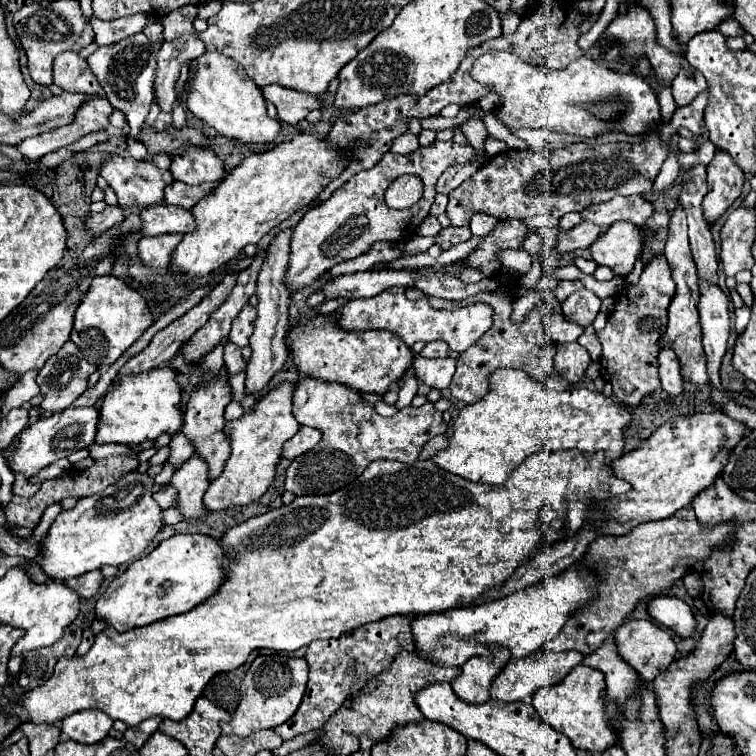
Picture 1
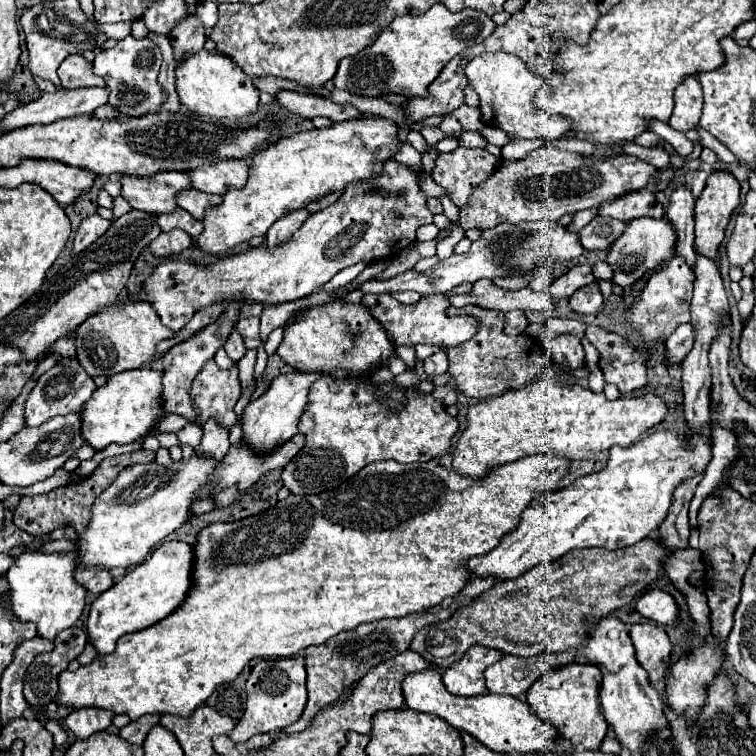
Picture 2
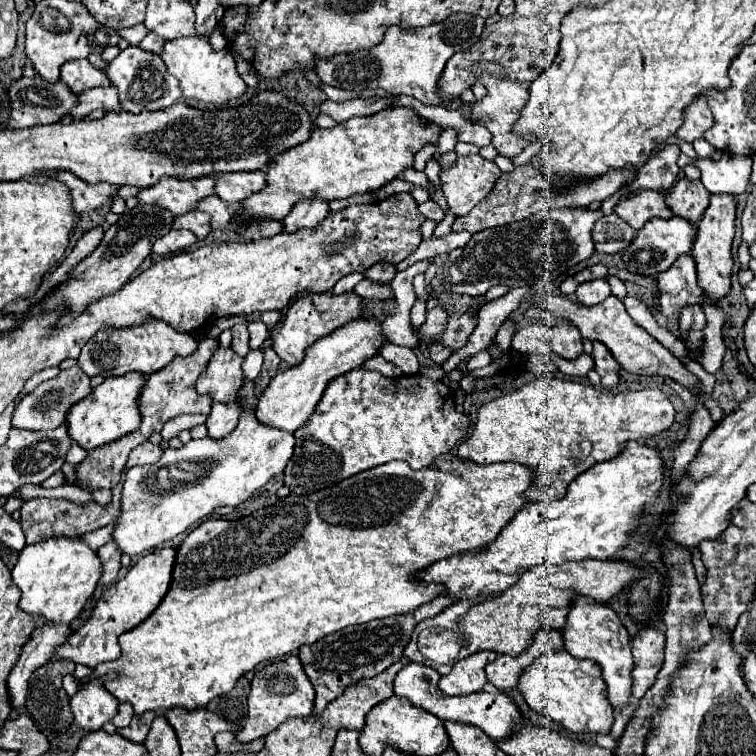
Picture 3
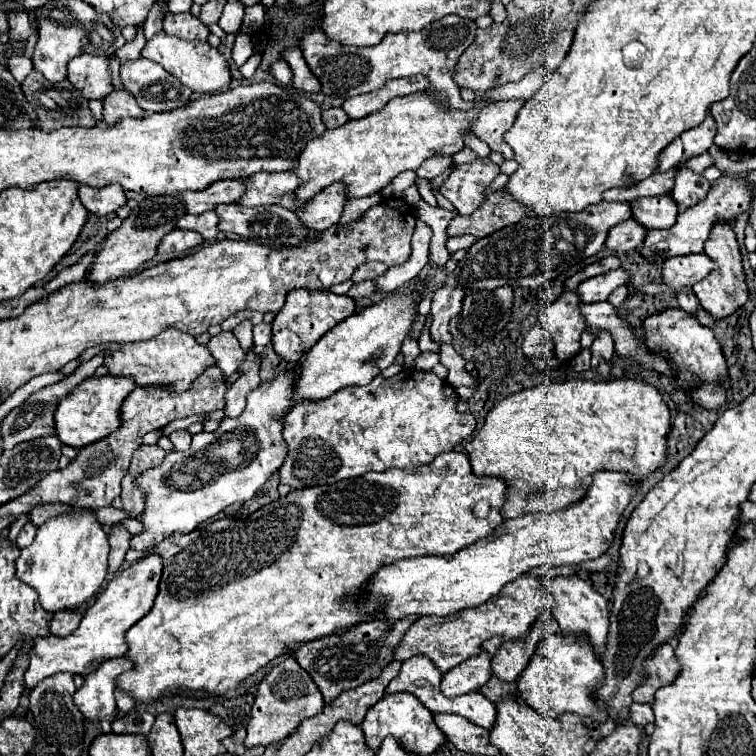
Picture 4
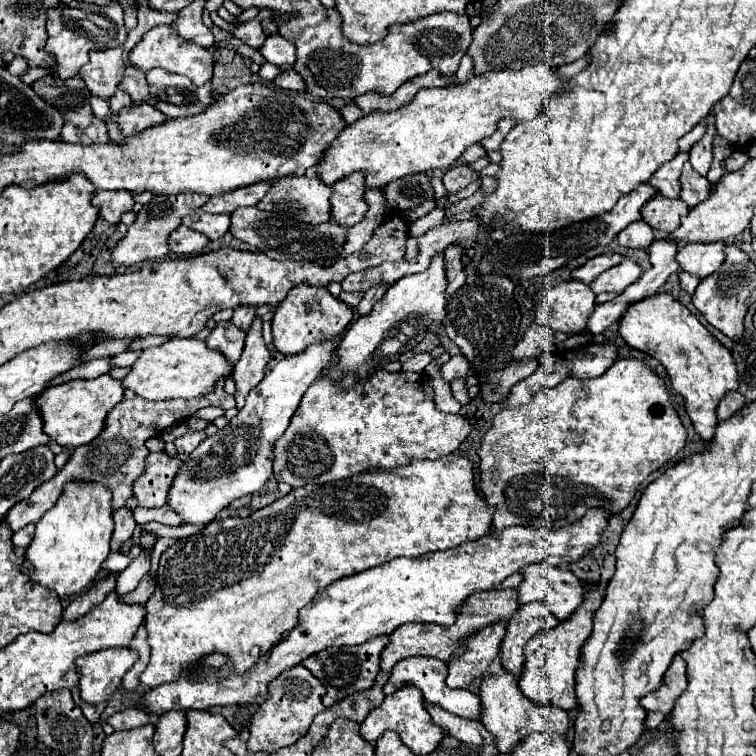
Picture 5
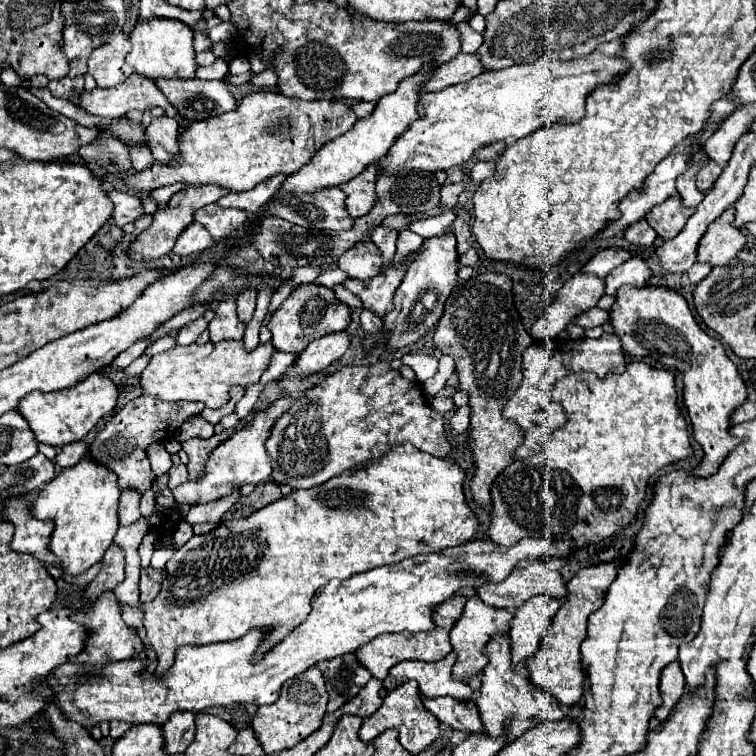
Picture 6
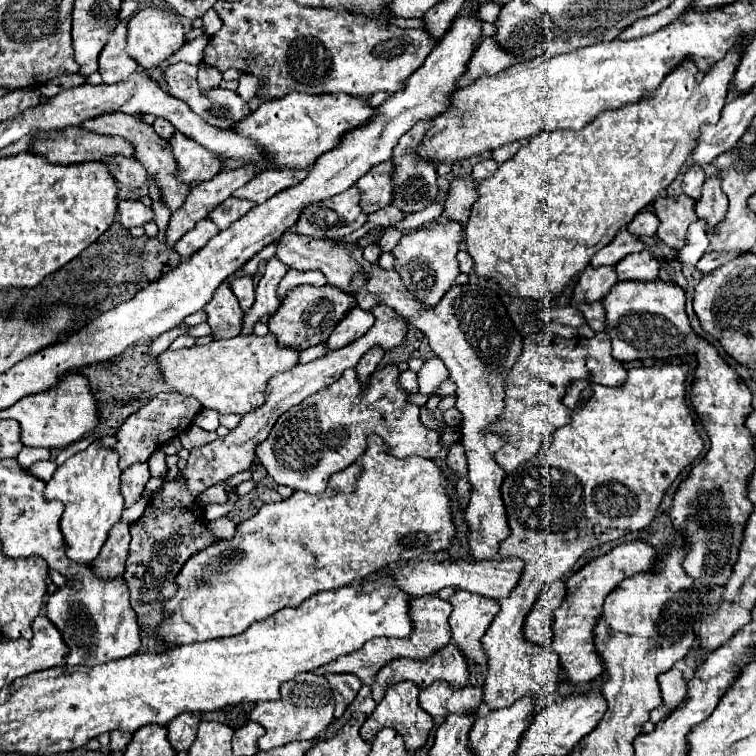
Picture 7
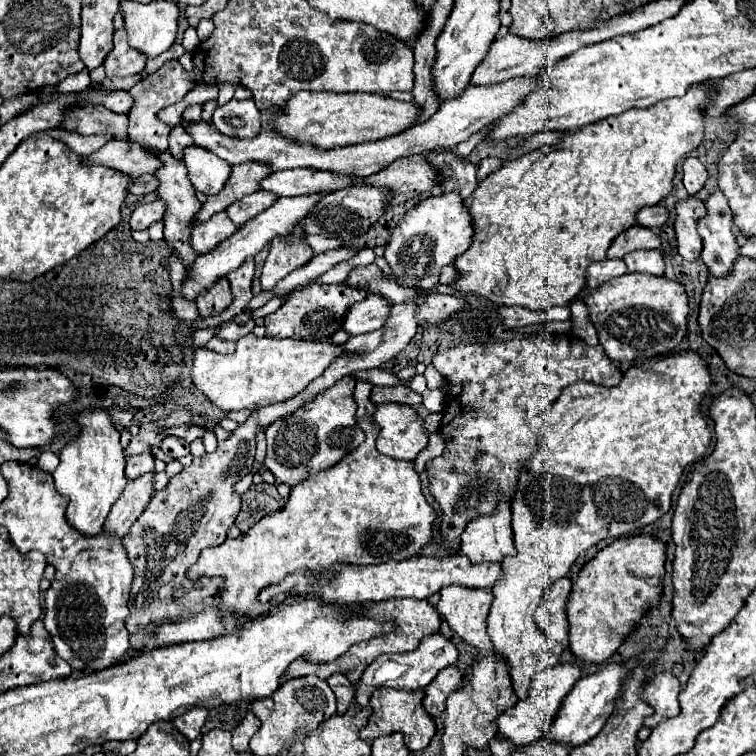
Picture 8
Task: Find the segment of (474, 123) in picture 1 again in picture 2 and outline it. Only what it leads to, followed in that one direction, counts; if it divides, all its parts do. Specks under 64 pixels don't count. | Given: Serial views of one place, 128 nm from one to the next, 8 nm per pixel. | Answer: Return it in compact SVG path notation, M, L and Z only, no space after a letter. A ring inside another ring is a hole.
M465 131L459 138L459 145L467 148L486 148L486 138L478 131Z

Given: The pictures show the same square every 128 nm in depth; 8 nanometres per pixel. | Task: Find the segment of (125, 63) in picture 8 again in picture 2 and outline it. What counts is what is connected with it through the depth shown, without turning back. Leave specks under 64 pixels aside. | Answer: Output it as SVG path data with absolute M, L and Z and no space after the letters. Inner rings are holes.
M82 54L66 56L58 68L62 88L104 88L104 80L92 72L92 64Z

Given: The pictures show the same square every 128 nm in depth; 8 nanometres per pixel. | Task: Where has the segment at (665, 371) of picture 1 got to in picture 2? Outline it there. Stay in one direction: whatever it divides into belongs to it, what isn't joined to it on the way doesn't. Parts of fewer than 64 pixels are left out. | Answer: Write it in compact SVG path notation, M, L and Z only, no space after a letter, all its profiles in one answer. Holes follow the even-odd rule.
M680 324L674 334L666 340L666 350L664 350L664 366L680 366L684 356L694 344L694 328L692 324Z

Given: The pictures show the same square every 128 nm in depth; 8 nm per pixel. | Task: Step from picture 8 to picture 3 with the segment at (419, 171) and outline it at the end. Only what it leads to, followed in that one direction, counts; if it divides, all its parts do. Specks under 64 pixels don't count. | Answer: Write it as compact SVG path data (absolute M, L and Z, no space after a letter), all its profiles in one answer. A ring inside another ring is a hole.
M302 200L294 204L292 212L282 220L284 232L288 230L300 230L300 228L312 228L318 222L322 222L328 216L330 208L326 200Z

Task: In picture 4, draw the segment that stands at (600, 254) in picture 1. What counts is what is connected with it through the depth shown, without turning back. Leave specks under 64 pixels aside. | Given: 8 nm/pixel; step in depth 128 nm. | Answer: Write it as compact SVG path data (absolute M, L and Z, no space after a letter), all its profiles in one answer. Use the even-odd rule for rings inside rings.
M724 176L718 178L716 184L712 186L712 190L708 192L708 196L700 204L696 204L696 208L680 210L678 220L676 220L676 224L672 228L648 230L646 238L642 242L642 248L640 248L640 256L650 264L662 264L672 256L684 256L684 254L702 252L704 242L710 236L712 224L718 222L718 220L730 222L740 212L750 208L750 200L752 200L752 188L744 180L740 180L740 178L724 178Z

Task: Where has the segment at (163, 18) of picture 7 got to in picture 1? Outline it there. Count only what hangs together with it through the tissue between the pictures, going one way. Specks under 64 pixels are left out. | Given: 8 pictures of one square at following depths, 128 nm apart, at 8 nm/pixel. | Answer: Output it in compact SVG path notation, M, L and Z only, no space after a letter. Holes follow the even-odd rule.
M208 52L196 58L196 76L192 80L192 92L188 94L188 108L218 134L244 146L272 144L282 132L280 122L266 116L266 102L260 94L260 88L234 60L220 52Z

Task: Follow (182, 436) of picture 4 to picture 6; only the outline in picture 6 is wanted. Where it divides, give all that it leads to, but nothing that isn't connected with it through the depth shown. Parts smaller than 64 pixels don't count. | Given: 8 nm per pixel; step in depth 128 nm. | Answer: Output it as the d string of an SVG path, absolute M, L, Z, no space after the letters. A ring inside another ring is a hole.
M224 430L222 434L214 434L214 436L208 438L208 440L192 438L192 440L182 442L182 448L184 448L184 452L186 452L188 458L190 458L190 478L196 478L196 476L204 470L204 462L206 462L206 458L208 458L208 452L214 450L214 448L216 448L222 440L226 440L230 434L232 434L232 430Z

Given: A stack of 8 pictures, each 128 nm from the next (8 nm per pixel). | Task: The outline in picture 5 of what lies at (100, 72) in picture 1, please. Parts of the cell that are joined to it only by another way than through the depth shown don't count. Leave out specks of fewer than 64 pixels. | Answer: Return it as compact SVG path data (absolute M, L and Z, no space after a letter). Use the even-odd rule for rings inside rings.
M162 68L148 70L146 80L150 86L148 104L158 108L168 118L198 114L214 100L210 82L196 86L188 78L164 72Z

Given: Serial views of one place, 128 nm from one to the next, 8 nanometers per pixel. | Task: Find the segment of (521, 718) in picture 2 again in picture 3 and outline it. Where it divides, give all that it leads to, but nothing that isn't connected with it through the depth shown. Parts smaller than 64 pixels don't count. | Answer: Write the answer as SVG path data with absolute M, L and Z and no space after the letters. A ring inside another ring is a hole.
M410 662L408 666L404 666L398 672L398 676L394 680L394 694L400 698L406 698L408 702L412 702L414 706L418 706L422 710L432 712L434 716L438 716L444 722L450 720L450 722L464 722L464 724L478 726L494 742L514 736L524 726L522 712L518 710L516 702L510 696L506 696L504 692L474 692L474 696L452 696L450 698L436 688L438 680L440 680L440 674L434 668L418 664L418 662Z

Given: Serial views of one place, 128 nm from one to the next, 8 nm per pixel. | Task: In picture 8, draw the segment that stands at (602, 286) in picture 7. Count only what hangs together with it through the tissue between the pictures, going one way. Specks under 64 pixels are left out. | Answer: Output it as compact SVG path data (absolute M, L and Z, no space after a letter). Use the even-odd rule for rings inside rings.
M602 260L602 262L590 264L588 272L586 272L586 288L596 290L604 282L608 282L610 278L622 276L622 274L626 274L624 260Z

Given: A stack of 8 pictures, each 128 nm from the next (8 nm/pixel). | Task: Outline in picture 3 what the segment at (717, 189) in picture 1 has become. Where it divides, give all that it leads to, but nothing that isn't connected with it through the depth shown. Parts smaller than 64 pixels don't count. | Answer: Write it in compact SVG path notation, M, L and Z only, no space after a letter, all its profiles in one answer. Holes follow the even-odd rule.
M710 194L710 204L698 224L692 258L698 268L698 284L712 300L720 300L730 290L730 272L732 272L730 244L734 238L734 212L736 212L734 194Z

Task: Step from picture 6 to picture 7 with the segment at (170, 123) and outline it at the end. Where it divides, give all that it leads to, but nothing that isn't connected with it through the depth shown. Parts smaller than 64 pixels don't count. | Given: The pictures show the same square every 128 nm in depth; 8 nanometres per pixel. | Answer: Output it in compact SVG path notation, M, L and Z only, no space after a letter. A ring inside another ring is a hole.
M174 130L168 144L176 160L176 178L180 182L202 182L220 172L222 164L212 156L212 152L208 152L182 132Z

